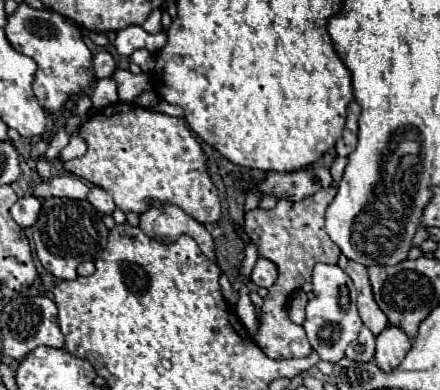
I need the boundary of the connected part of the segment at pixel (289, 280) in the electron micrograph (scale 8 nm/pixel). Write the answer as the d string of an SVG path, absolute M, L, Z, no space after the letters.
M328 187L328 189L318 191L310 199L304 199L302 203L286 203L286 199L280 199L272 211L254 209L244 215L246 217L244 229L250 237L250 241L258 243L258 251L262 257L266 257L278 265L278 279L268 289L268 295L262 305L260 327L258 327L258 333L254 335L258 347L262 351L266 351L266 355L270 359L308 357L312 353L312 347L306 339L304 327L296 325L288 317L288 297L296 289L300 289L306 281L312 279L312 269L316 263L328 263L328 265L338 263L340 249L324 231L324 215L326 215L326 209L332 203L334 195L336 195L336 187Z

